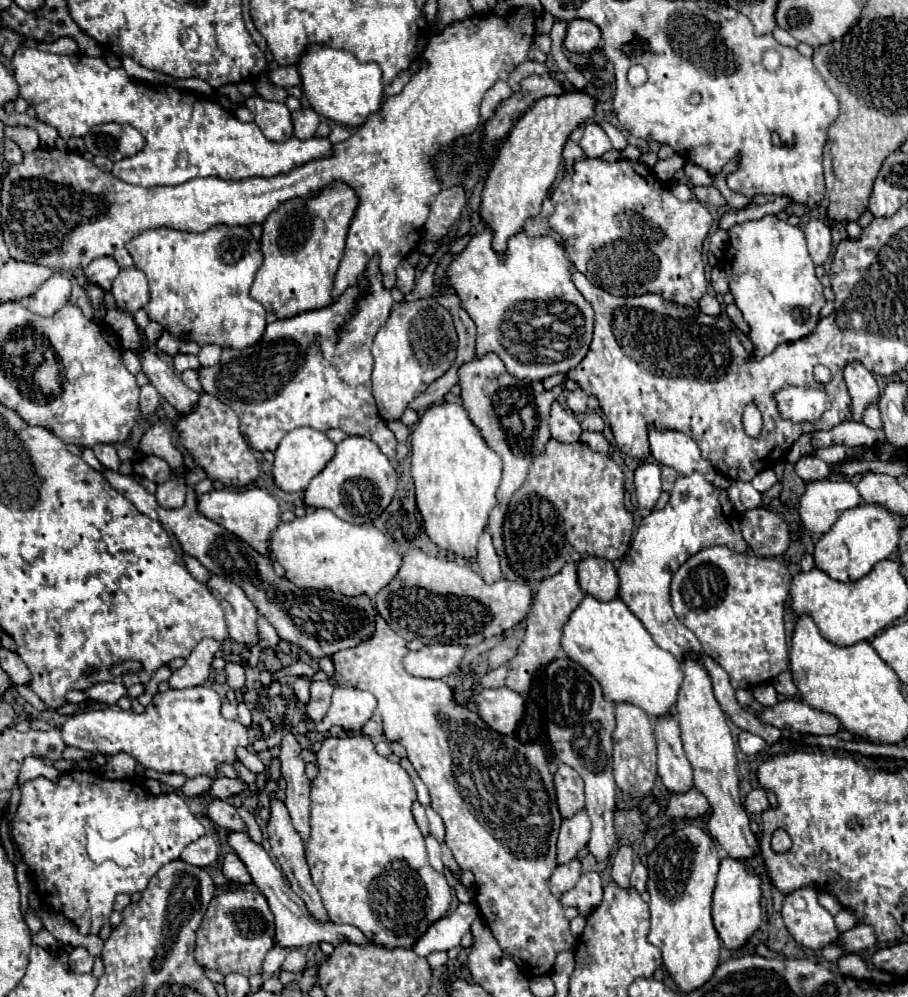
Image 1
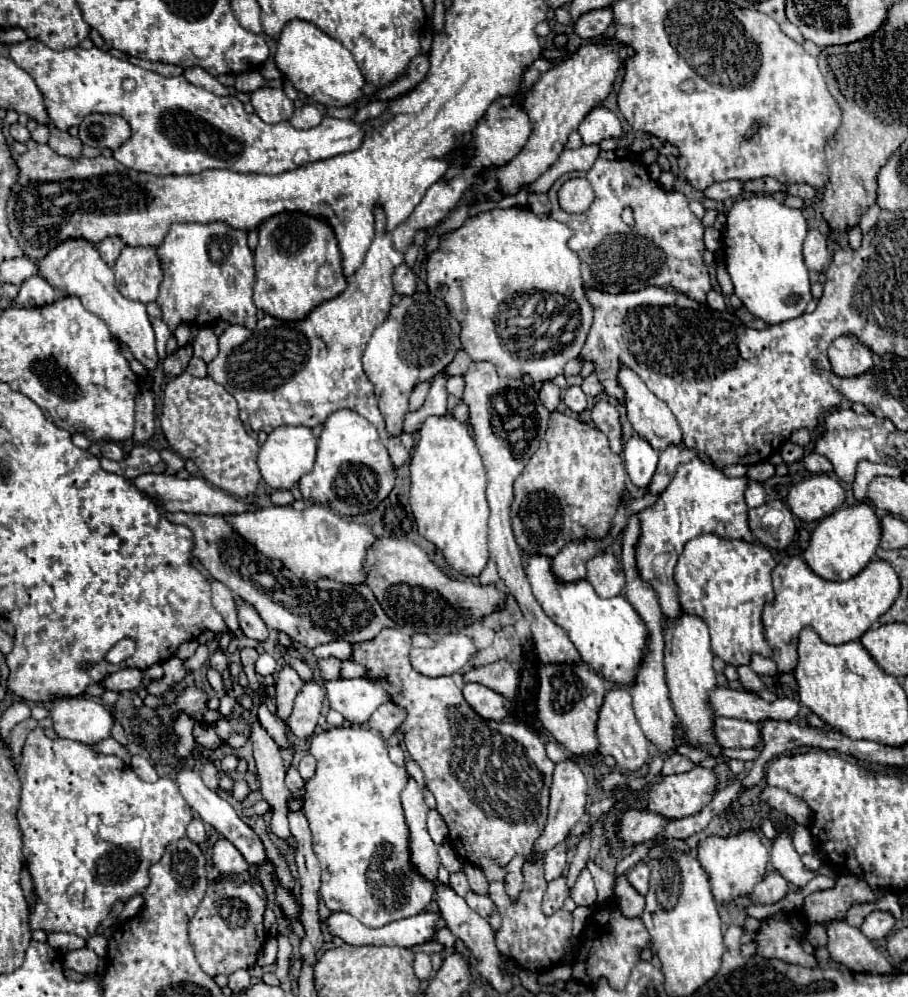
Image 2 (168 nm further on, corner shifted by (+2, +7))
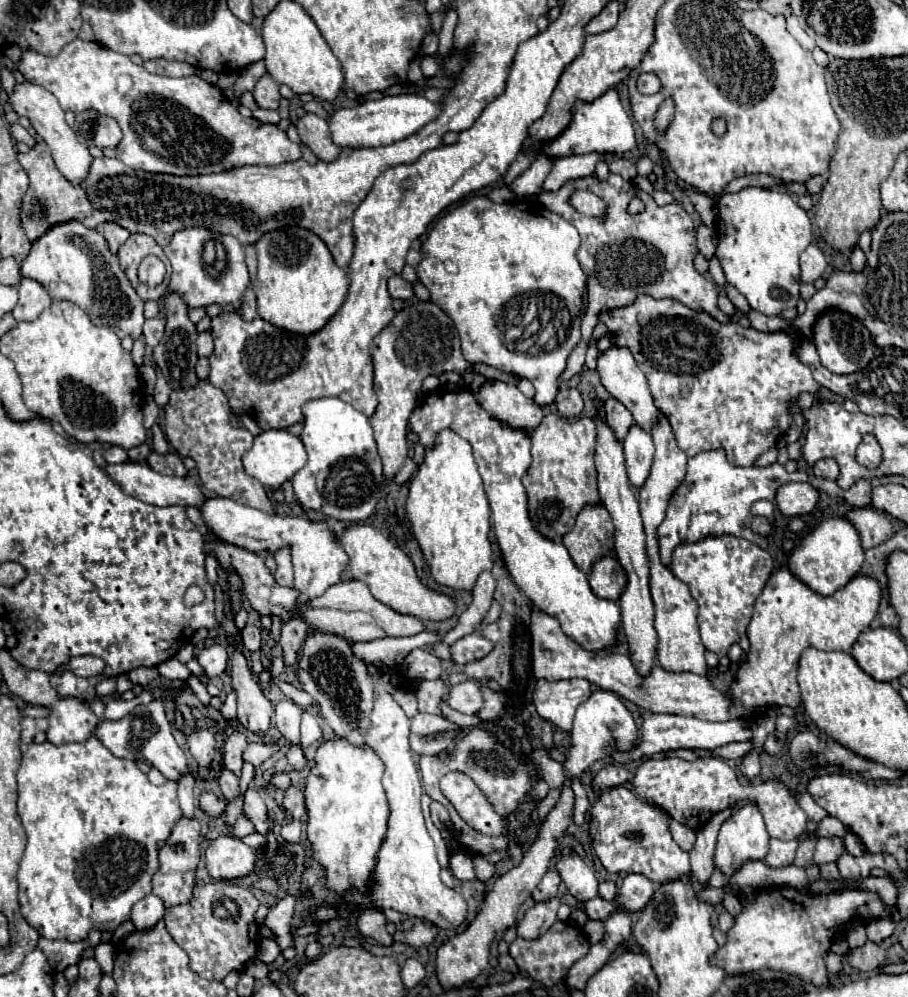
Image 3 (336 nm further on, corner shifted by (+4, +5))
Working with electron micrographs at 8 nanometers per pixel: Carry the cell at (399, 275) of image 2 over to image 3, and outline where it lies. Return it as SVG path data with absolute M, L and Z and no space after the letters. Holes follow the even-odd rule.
M394 275L388 279L388 293L392 299L402 299L402 301L406 301L414 295L412 285L406 279L402 279L400 275Z

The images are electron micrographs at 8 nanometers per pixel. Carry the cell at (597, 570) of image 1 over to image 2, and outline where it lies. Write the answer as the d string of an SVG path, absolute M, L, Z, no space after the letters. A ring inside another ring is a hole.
M606 551L594 555L586 563L586 581L590 581L590 585L596 589L600 597L620 595L626 585L622 565L612 553Z

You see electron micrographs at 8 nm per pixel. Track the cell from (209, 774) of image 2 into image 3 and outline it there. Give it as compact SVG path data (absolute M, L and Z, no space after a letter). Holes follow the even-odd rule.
M194 729L188 735L188 747L200 767L210 767L210 763L214 759L214 751L216 751L216 739L210 731Z

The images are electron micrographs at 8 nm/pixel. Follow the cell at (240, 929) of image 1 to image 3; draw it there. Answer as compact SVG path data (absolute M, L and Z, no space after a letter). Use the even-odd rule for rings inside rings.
M216 881L196 885L188 903L168 907L164 923L172 939L188 953L190 969L204 979L222 981L230 971L242 971L244 963L258 951L260 935L254 919L258 905L250 889L230 881Z

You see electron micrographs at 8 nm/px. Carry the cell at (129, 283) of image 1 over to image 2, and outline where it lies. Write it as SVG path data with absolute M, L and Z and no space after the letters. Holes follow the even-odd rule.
M124 247L114 265L118 291L126 299L152 303L158 297L162 269L154 247Z

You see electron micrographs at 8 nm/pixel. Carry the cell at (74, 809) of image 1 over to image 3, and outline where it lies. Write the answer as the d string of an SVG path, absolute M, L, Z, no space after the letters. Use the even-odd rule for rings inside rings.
M90 737L82 743L64 743L64 745L52 745L48 741L36 745L32 743L28 751L22 755L22 765L18 769L18 815L22 819L22 825L26 829L26 851L20 861L18 869L18 901L20 901L20 913L22 917L46 939L68 939L68 941L80 941L86 939L90 929L98 931L114 931L120 923L130 919L132 905L138 903L142 897L150 893L150 881L152 875L158 871L158 851L166 843L174 823L180 819L182 811L176 797L176 783L166 781L164 785L152 785L148 777L136 767L136 761L118 759L114 757L96 737Z

